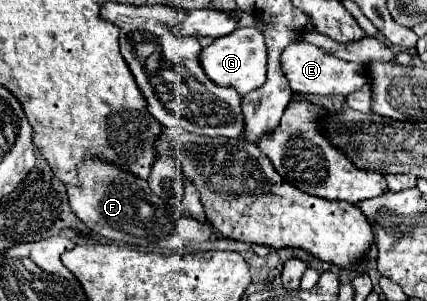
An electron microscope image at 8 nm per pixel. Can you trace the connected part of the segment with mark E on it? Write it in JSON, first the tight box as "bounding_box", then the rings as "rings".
{"bounding_box":[280,42,366,96],"rings":[[[306,42],[290,44],[284,48],[280,56],[280,68],[290,82],[294,92],[302,94],[324,94],[324,96],[348,96],[360,90],[366,84],[364,68],[360,64],[352,64],[346,60],[336,60],[336,56],[326,54],[322,48],[316,48]]]}

